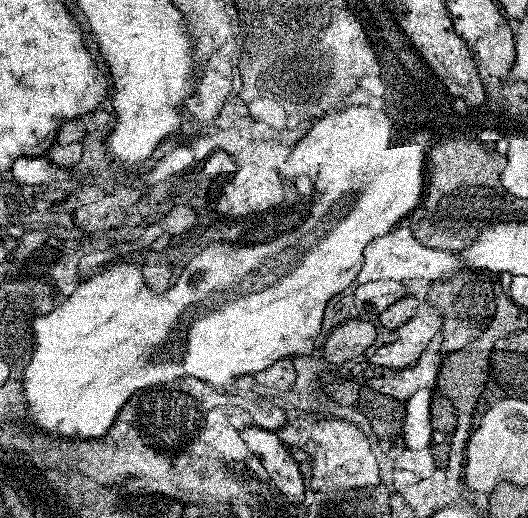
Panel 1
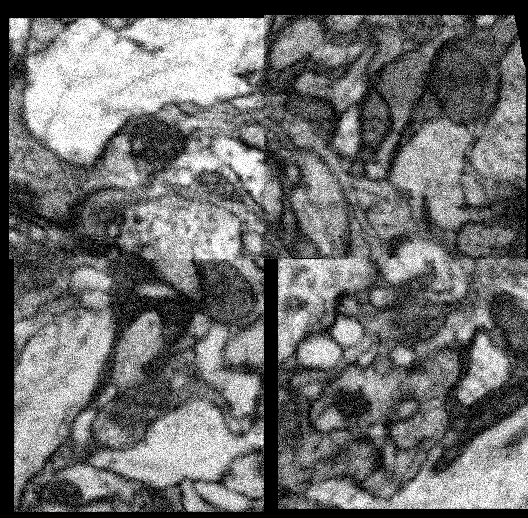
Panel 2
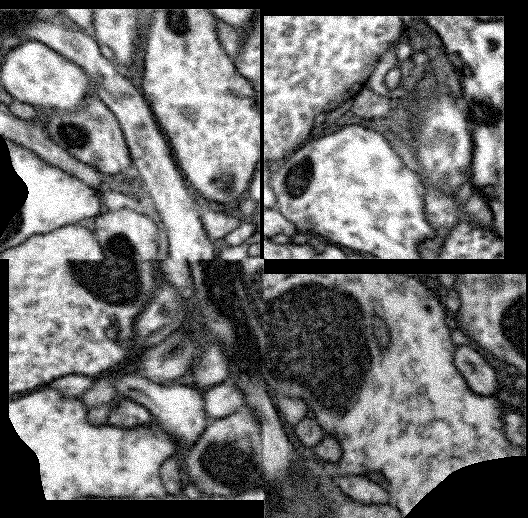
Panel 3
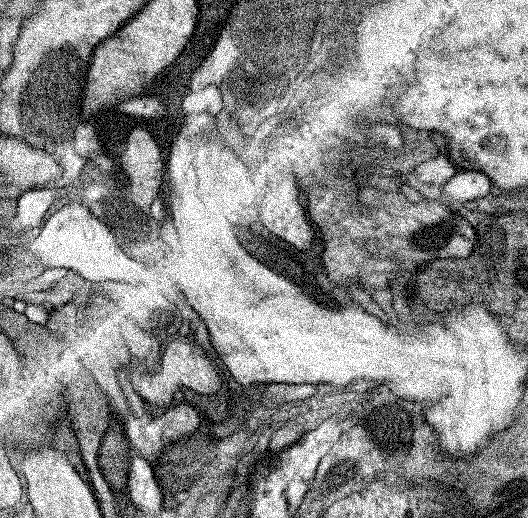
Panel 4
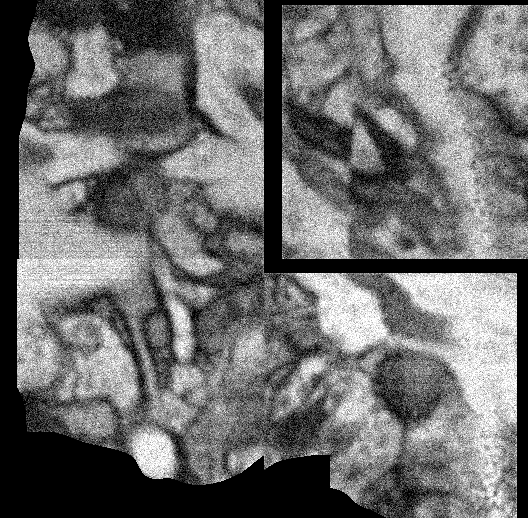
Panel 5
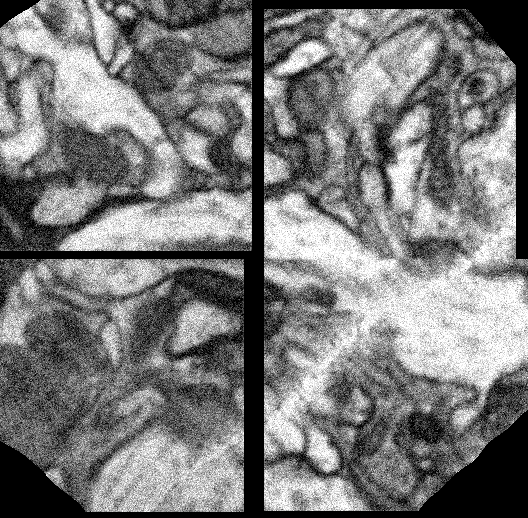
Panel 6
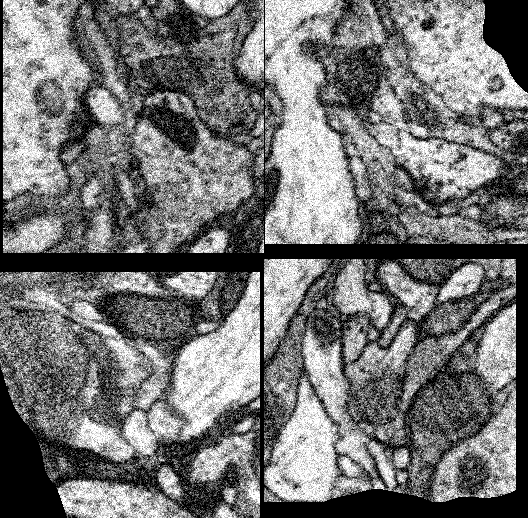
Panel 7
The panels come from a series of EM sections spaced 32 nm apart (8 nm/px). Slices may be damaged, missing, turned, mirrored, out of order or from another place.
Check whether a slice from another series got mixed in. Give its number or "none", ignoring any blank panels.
3

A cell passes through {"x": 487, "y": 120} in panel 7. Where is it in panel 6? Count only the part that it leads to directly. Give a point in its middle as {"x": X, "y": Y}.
{"x": 472, "y": 121}

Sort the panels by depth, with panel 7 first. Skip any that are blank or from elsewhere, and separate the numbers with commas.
7, 4, 2, 6, 1, 5

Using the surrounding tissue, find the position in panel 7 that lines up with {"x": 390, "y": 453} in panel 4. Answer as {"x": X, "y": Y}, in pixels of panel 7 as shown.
{"x": 381, "y": 66}

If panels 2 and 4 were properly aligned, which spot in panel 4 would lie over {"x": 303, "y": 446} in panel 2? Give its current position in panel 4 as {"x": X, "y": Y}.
{"x": 485, "y": 263}

